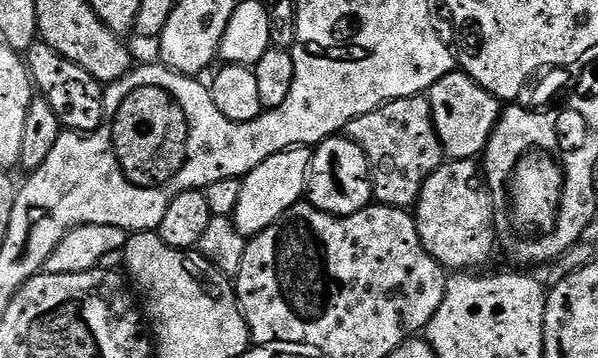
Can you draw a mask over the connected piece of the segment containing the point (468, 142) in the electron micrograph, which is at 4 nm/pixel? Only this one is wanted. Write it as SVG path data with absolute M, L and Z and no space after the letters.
M462 70L445 74L445 78L437 81L431 91L426 93L426 98L431 104L433 126L443 144L444 153L452 160L475 160L482 157L495 123L499 120L501 101Z

